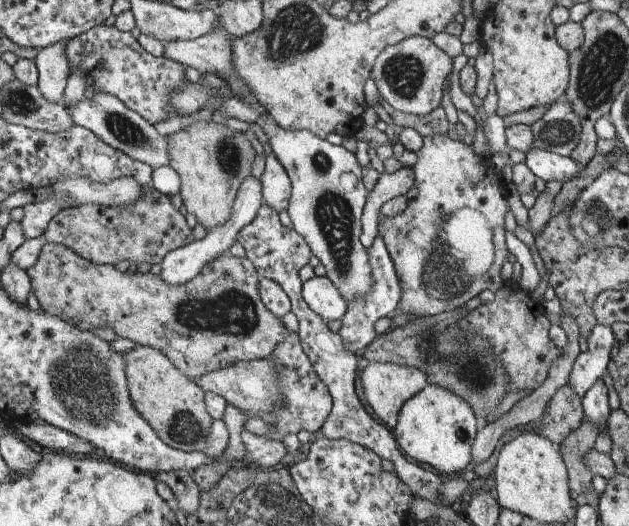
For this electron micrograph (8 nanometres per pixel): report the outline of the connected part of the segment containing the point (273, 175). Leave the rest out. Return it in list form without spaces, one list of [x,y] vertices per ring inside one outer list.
[[[269,151],[260,181],[264,204],[269,205],[278,213],[288,210],[292,197],[292,184],[287,171]]]

